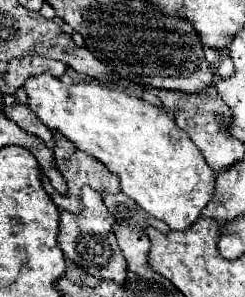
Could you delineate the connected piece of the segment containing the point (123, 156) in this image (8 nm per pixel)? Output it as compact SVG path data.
M51 74L29 78L25 82L25 90L29 94L29 108L49 130L63 134L79 150L101 160L111 172L121 178L121 192L133 198L151 216L163 220L171 230L187 230L213 198L213 186L217 178L215 172L207 166L203 154L191 142L187 132L183 132L175 124L175 118L171 118L171 114L167 114L163 108L105 84L65 86L59 78L53 78Z

